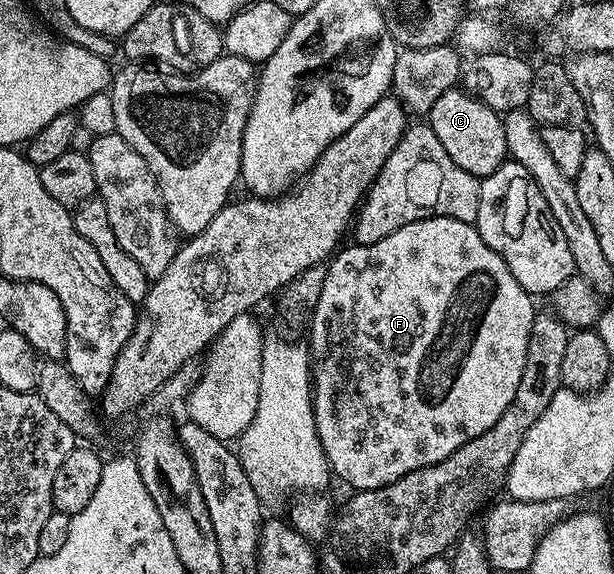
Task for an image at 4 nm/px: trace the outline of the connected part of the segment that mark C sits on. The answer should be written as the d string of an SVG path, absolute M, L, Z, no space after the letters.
M462 87L445 90L445 94L433 102L425 120L431 125L433 134L437 134L441 146L445 146L449 158L453 158L461 170L469 170L469 174L480 178L488 176L509 159L503 116L476 96L470 96Z

